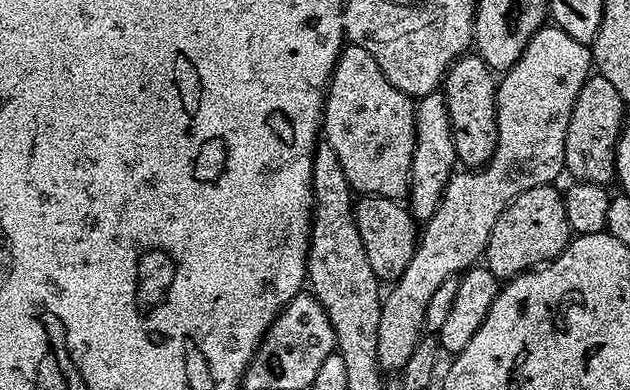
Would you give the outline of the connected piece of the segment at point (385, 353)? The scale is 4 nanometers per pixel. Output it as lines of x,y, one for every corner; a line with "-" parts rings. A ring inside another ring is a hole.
545,26
537,30
530,38
530,42
526,46
526,50
518,58
518,62
514,62
514,66
508,69
499,77
498,87
496,89
496,121
498,122
498,146
494,150
494,154
490,158
490,162
484,165
483,168
474,168
471,170
456,170
448,180
446,190
440,199
438,210
431,218
423,225
422,231
418,236
418,243
414,254
410,258
410,262
406,266
403,274
396,279
391,285
392,288
387,289
386,295
382,300
382,318
378,318
378,362
381,369
388,374
399,373
406,364
410,361
410,356
414,354
415,347
418,346
420,339
425,335
424,319
426,318
426,306
430,303
430,298
434,295
434,290
438,290
438,286
442,286
442,282
446,282
446,278
451,276
460,276
473,267
483,257
484,247
488,244
490,238
490,230
494,230
494,222
498,222
498,218
502,214
502,210
506,210
506,206
510,206
510,202
514,198
518,198
518,194
522,194
526,190
534,190
534,186
542,186
543,184
552,184
559,178
560,172
565,171
564,167
564,147
566,146
566,126
570,126
570,114
574,110
574,102
578,98
578,90
582,90
582,86
587,82
589,76
593,75
594,61
592,59
592,49
589,45
578,42
574,38
570,38
570,34
563,32
561,28
555,26

